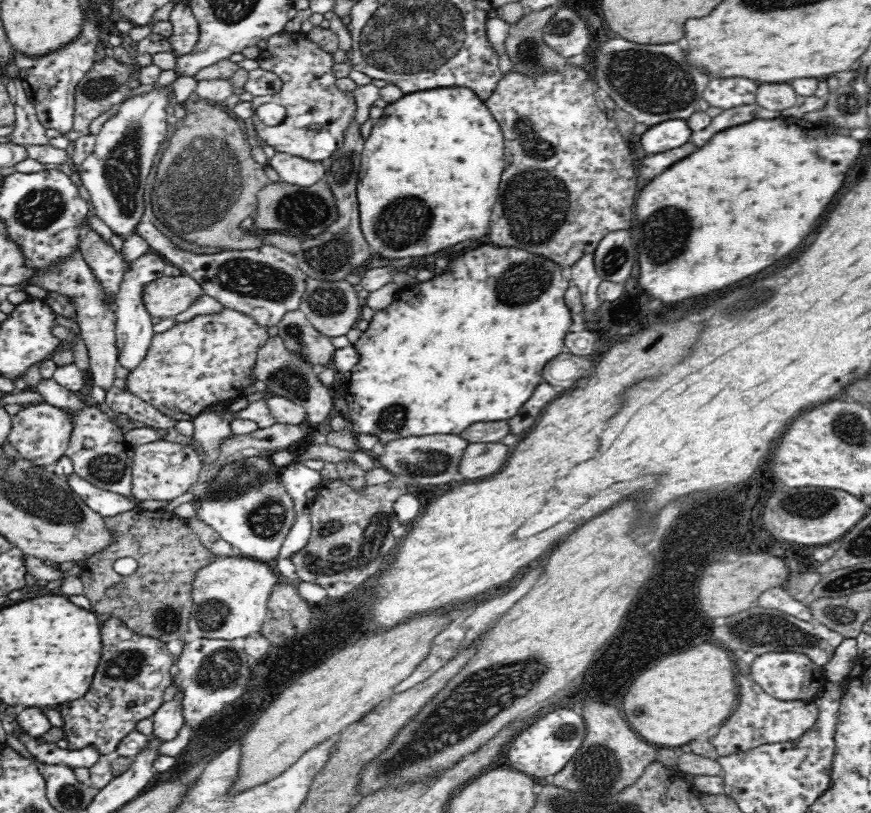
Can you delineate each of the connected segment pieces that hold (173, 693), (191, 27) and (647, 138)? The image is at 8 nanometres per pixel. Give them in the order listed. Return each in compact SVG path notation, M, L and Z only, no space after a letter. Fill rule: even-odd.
M172 684L169 697L159 706L151 716L153 722L152 735L161 742L170 742L178 736L184 722L181 707L182 693Z
M184 2L172 8L169 21L173 25L172 37L168 38L174 51L180 56L192 53L198 43L200 31L192 9Z
M670 119L648 127L648 130L640 136L640 141L648 156L690 142L690 134L692 130L684 120Z

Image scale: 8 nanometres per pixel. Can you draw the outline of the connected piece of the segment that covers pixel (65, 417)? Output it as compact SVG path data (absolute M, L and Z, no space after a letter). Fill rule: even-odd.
M36 403L24 408L12 416L12 429L7 440L18 454L36 467L46 469L53 467L65 456L69 446L70 435L74 427L74 415L68 411L56 409L56 406Z

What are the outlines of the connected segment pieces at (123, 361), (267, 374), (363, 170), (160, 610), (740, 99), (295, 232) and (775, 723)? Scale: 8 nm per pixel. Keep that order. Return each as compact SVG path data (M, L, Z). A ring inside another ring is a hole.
M150 251L136 260L133 260L127 267L120 283L120 290L116 293L114 312L116 315L116 349L118 349L118 364L127 368L129 372L137 367L151 345L151 338L155 335L152 315L146 311L142 301L142 290L148 282L164 276L164 268L168 261L158 253Z
M276 335L270 337L264 346L258 349L251 378L254 381L264 381L275 396L282 396L295 404L302 405L312 424L312 429L316 429L317 425L330 420L330 413L335 408L334 391L322 385L319 373L320 370L312 366L305 358L290 352L279 335Z
M450 86L448 88L420 90L420 92L406 94L398 102L388 104L383 109L384 114L374 120L371 133L364 141L357 183L361 231L373 252L377 256L386 259L427 257L444 250L444 248L450 248L454 244L460 244L464 240L486 236L488 234L488 226L490 226L492 206L494 206L494 202L498 198L500 176L502 176L507 162L504 158L505 140L503 139L503 130L499 122L495 120L492 113L488 110L485 101L478 98L474 91L469 88Z
M132 509L112 517L103 517L106 528L110 528L117 538L128 540L154 540L154 544L110 544L108 548L92 554L81 565L81 581L83 582L83 594L89 598L91 609L94 613L110 614L118 617L130 630L142 636L157 638L162 642L170 640L187 641L190 637L189 618L192 612L192 582L196 572L210 562L214 562L217 556L212 554L194 534L194 531L173 512L159 509L148 511L145 509ZM118 558L134 558L138 567L130 575L120 575L114 571L113 564Z
M715 77L709 79L703 98L714 108L736 108L756 104L756 82L748 78Z
M324 179L310 187L279 181L257 192L257 209L253 216L252 230L278 230L303 239L323 233L338 218L338 209L334 193Z
M742 674L738 676L738 684L740 684L740 692L738 692L737 708L726 722L722 722L714 738L708 738L715 746L718 757L748 752L764 744L798 742L812 726L816 726L818 706L814 700L780 701L764 692L754 679Z

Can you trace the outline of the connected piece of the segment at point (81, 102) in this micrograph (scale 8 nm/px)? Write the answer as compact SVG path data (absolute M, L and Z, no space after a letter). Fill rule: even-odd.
M110 54L104 60L96 61L92 68L82 77L75 88L75 111L72 128L65 134L66 138L75 141L80 136L89 133L88 128L94 118L126 100L132 88L129 88L128 79L134 72L131 65L118 63Z

